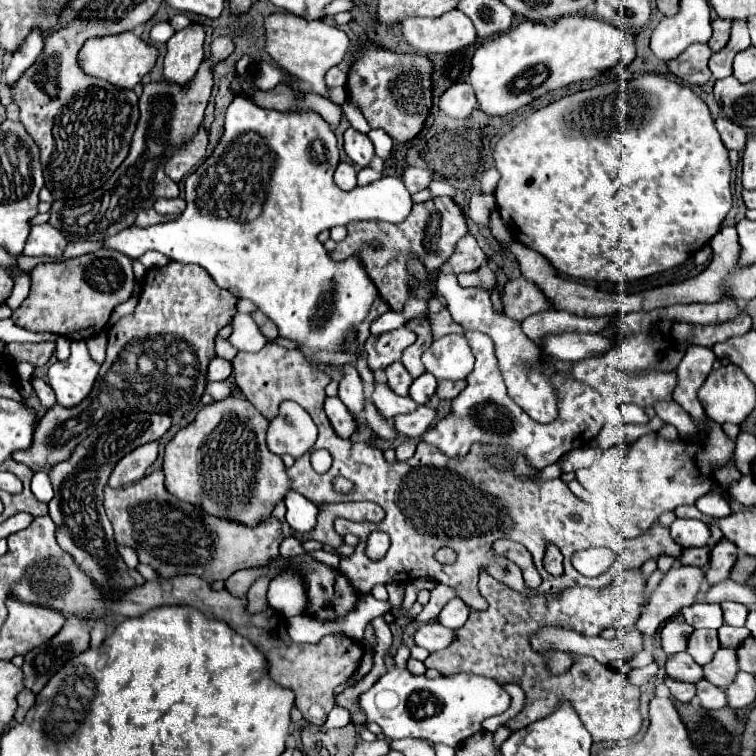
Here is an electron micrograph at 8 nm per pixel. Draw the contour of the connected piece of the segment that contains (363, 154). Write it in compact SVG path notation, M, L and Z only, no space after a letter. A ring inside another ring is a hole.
M348 128L344 132L344 150L358 166L368 166L374 158L374 146L370 138L366 134L356 132L354 128Z

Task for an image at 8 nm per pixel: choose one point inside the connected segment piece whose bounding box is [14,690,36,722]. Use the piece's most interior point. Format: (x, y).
(25, 699)

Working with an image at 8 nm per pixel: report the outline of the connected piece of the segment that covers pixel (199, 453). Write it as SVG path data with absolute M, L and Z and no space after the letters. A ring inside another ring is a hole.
M226 398L214 404L204 406L194 422L180 428L174 438L166 444L164 454L164 474L168 492L172 492L180 500L188 500L190 504L202 506L212 516L226 516L228 520L240 520L248 526L256 526L272 514L278 500L284 500L290 490L286 468L282 458L268 452L266 446L266 428L268 420L246 400L246 398Z

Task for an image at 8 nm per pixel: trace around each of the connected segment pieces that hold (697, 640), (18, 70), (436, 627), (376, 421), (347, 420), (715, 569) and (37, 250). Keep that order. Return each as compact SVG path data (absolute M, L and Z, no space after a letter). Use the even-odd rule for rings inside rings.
M694 630L688 640L686 652L694 658L696 664L704 666L704 664L708 664L708 660L712 660L712 656L716 654L718 648L720 648L720 644L718 644L716 630Z
M32 28L32 32L26 36L26 40L14 52L10 66L6 68L8 86L12 86L36 62L36 56L42 52L42 46L44 46L42 30L40 28Z
M430 622L430 624L420 626L414 636L416 646L422 646L430 652L446 648L454 638L456 638L456 634L450 628L444 628L440 622Z
M370 398L366 400L364 414L366 414L366 420L368 420L370 428L372 428L380 438L386 438L386 440L394 440L394 438L396 438L396 430L394 430L394 426L388 424L388 422L376 412L376 406L372 404Z
M334 396L334 398L326 398L326 402L324 402L324 410L326 410L328 418L330 418L332 428L336 430L336 434L338 434L340 438L350 438L350 436L356 432L358 422L354 420L352 412L340 402L338 396Z
M724 538L712 548L710 564L706 570L706 580L710 586L720 584L722 580L726 580L730 576L730 570L736 564L736 554L738 554L736 546Z
M38 224L32 226L30 236L24 246L26 256L62 256L68 240L62 232L58 232L50 224Z

